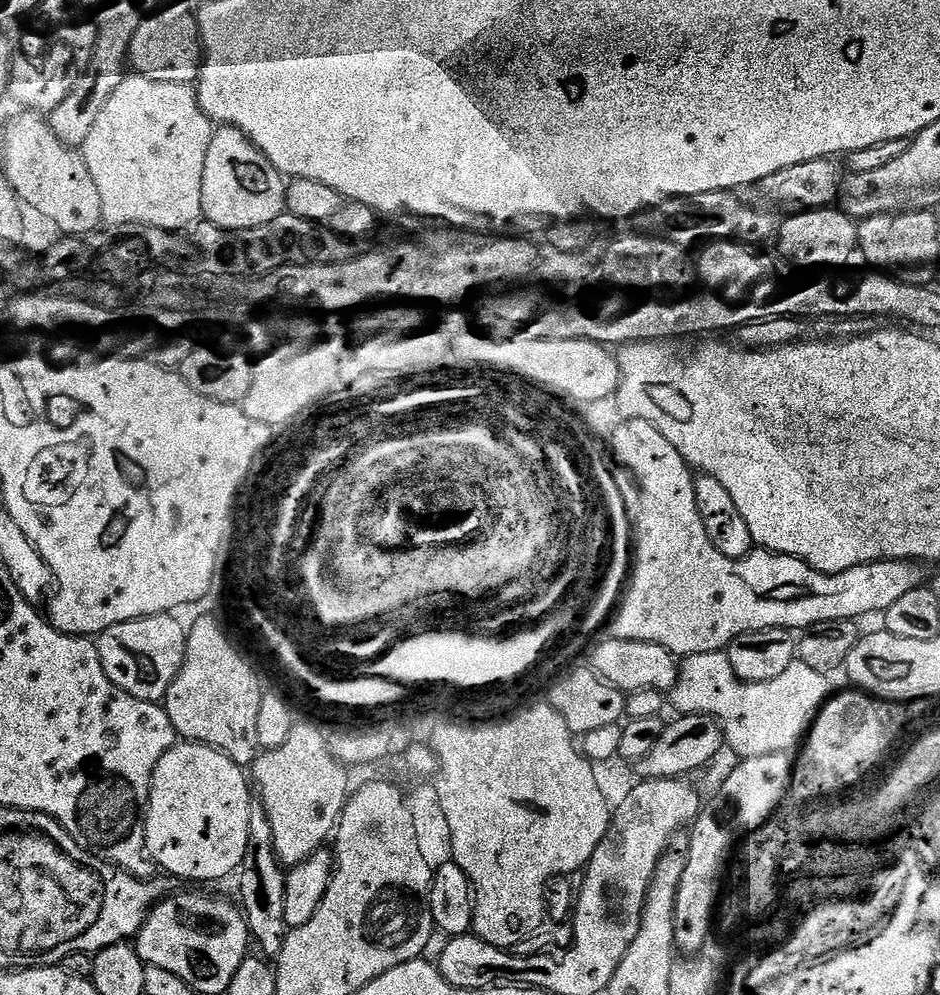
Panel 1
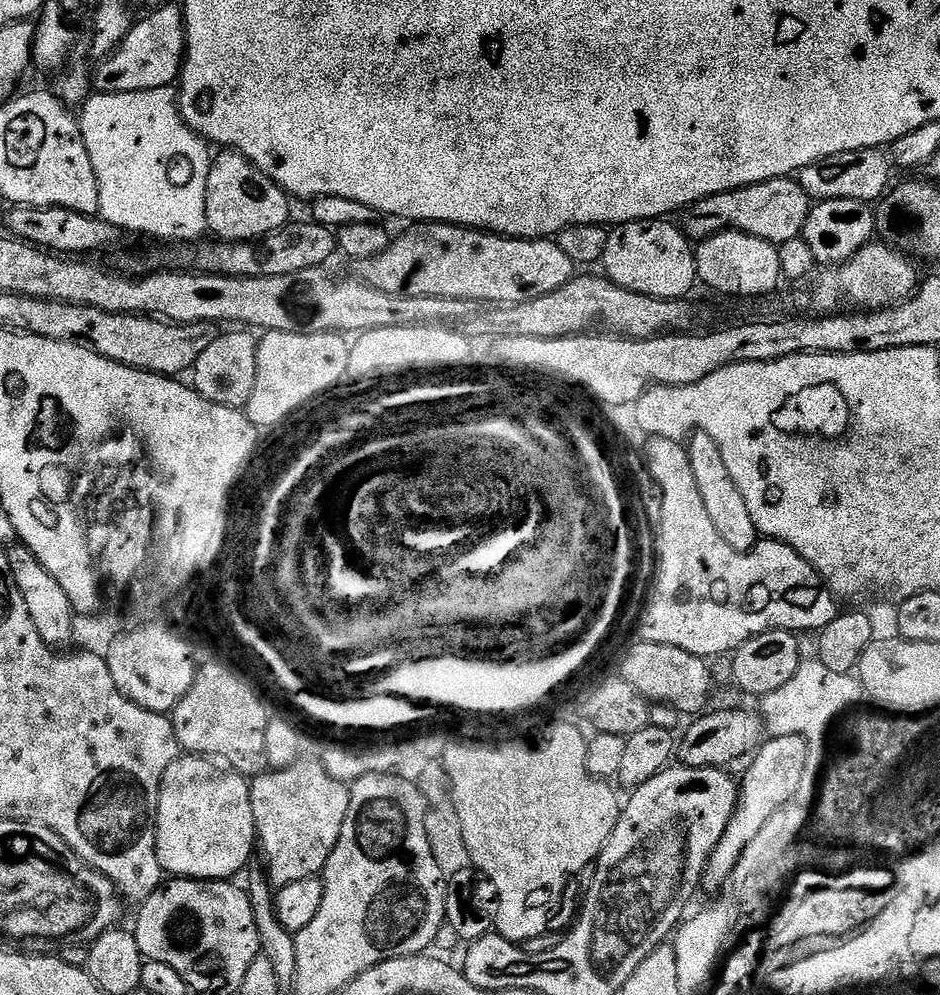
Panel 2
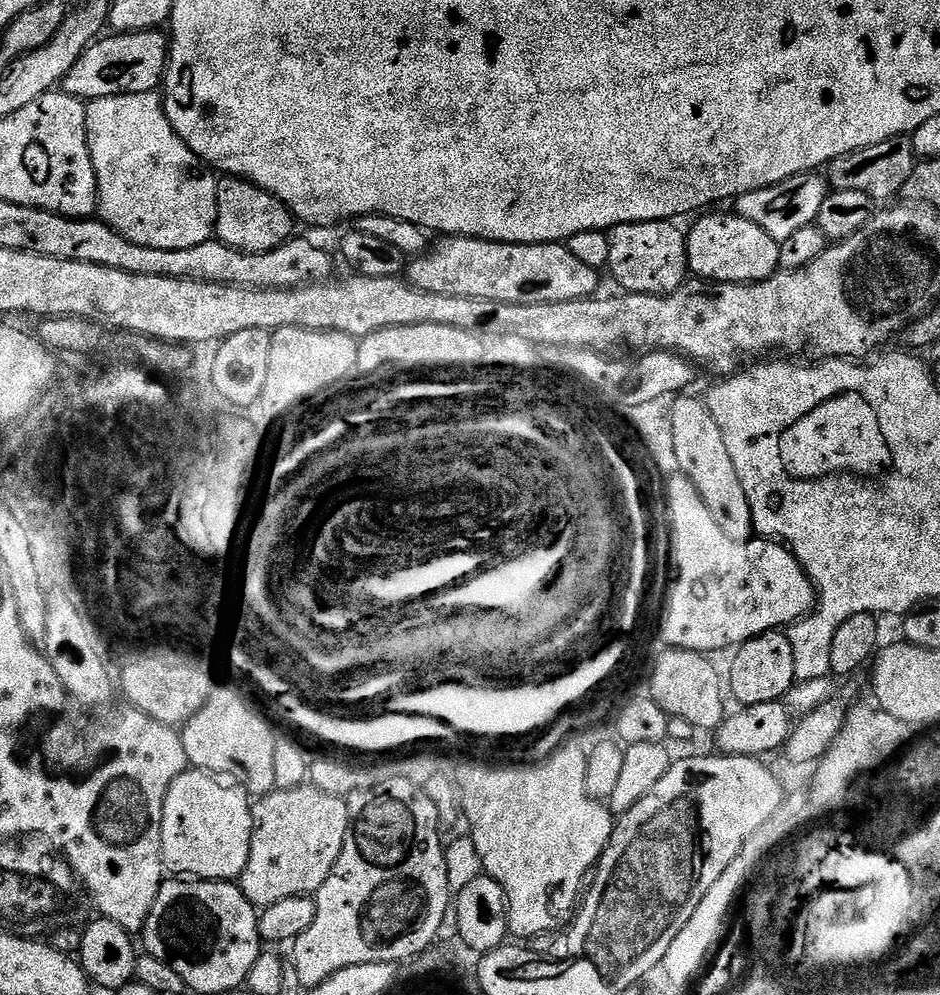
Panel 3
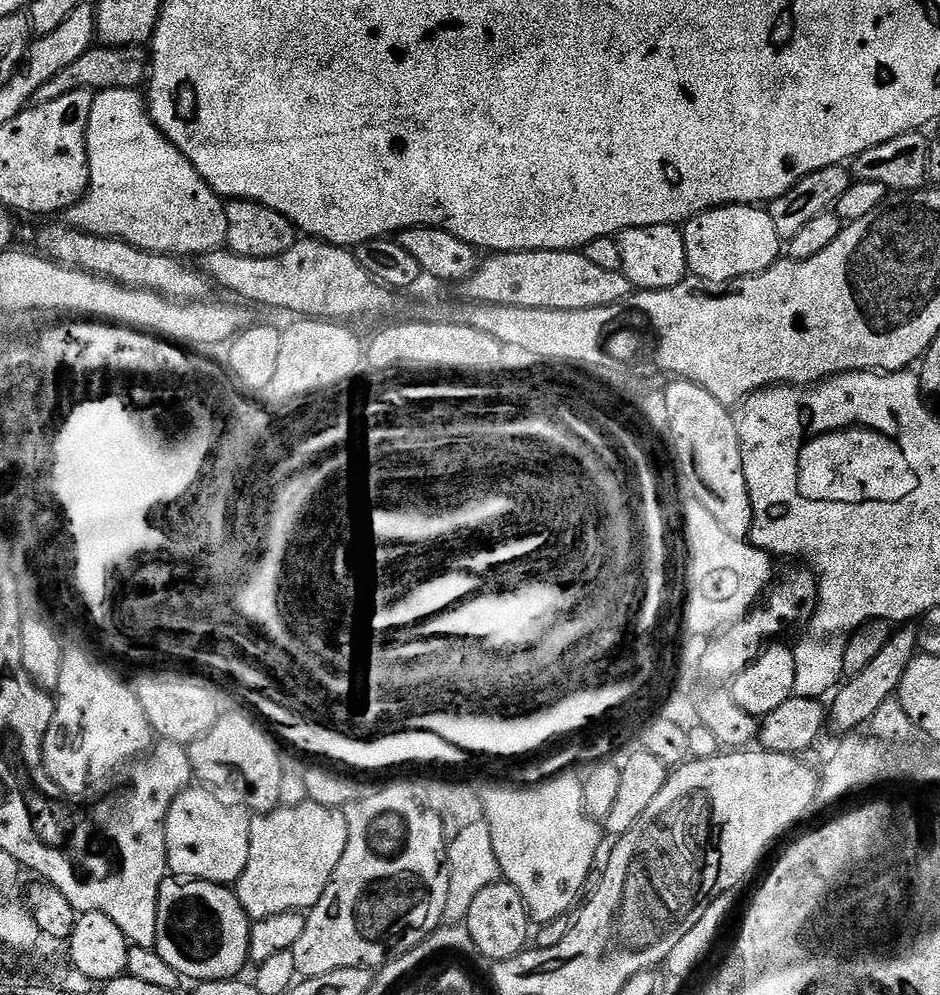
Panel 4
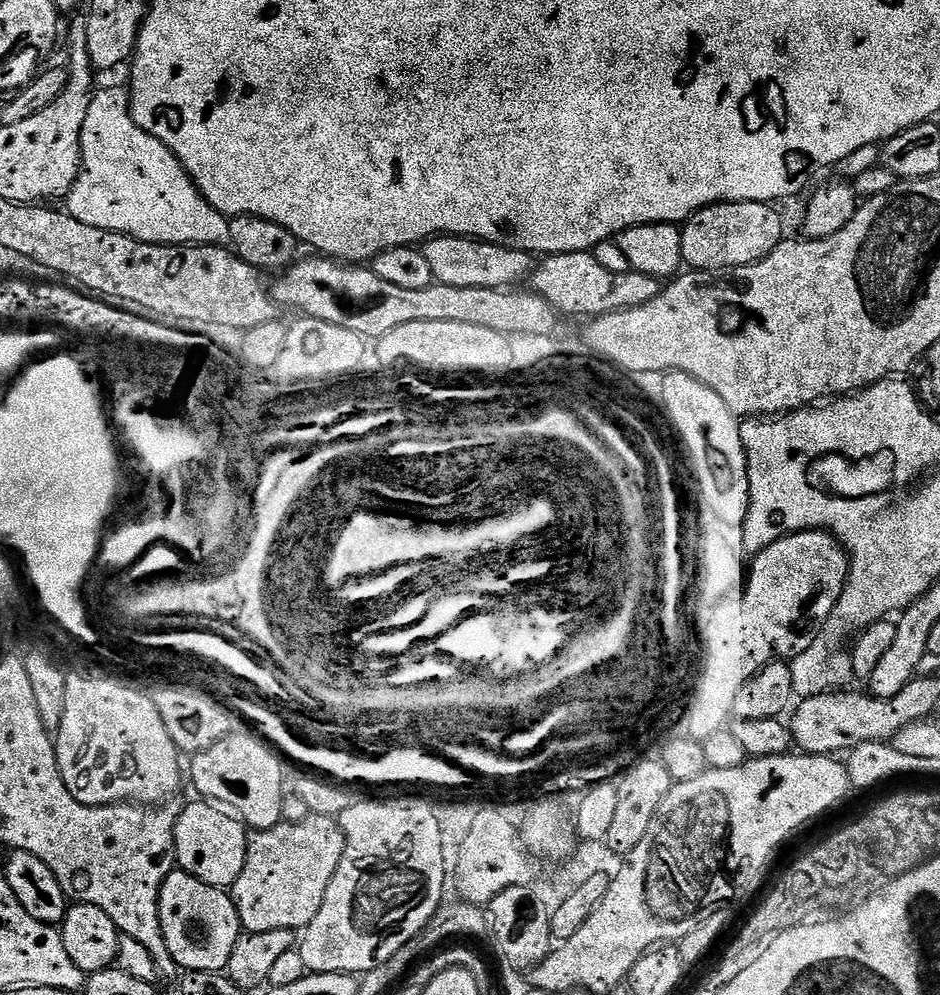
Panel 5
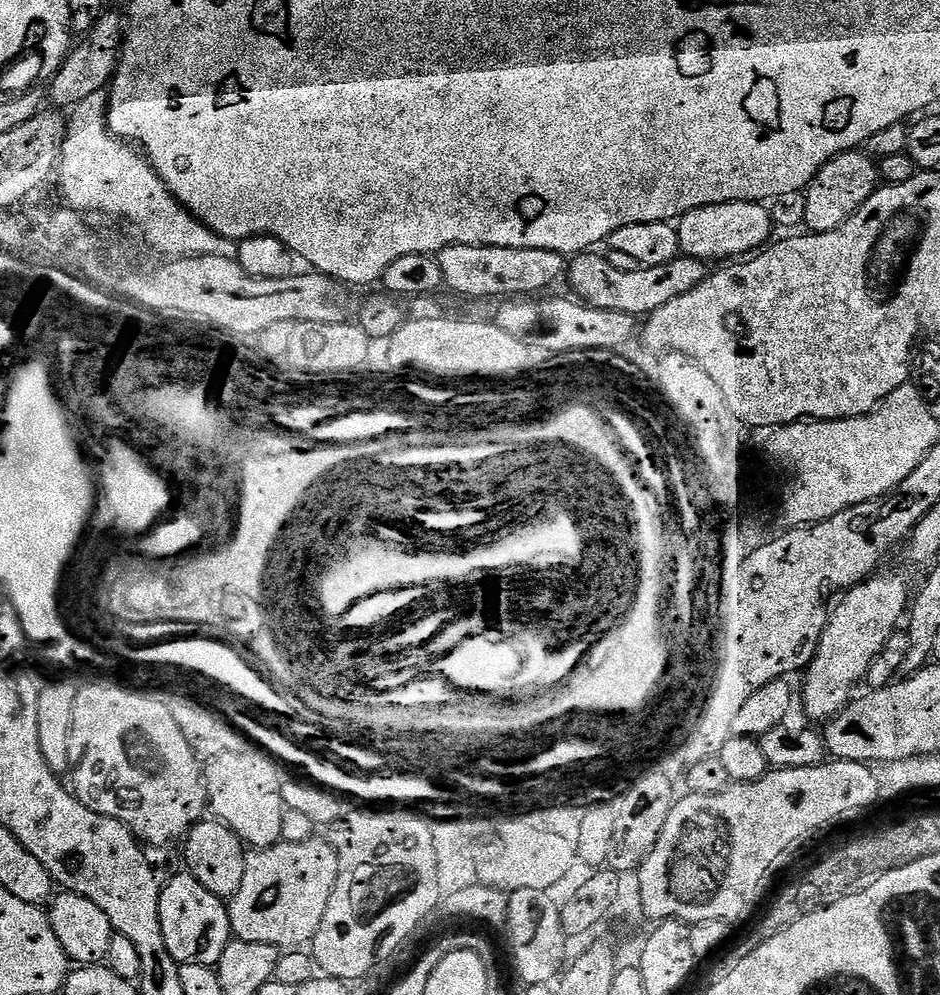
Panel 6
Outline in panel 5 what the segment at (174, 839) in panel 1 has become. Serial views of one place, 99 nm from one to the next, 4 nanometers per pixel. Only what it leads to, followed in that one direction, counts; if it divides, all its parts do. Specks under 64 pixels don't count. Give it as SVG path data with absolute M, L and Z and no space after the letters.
M208 802L192 804L177 815L176 864L183 871L215 888L231 889L246 862L249 833L235 815Z

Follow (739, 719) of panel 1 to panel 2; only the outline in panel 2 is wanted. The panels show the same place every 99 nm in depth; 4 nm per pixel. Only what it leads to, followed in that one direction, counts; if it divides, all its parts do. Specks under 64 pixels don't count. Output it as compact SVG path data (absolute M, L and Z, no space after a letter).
M805 659L785 686L761 699L760 716L769 737L803 736L816 747L825 742L832 720L846 708L864 702L865 698L864 687L857 675L837 674L826 669L817 659Z

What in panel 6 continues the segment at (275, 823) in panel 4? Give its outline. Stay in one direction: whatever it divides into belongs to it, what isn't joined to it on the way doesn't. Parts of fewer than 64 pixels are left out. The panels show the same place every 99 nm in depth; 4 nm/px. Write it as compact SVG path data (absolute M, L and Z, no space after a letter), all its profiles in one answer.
M327 839L275 844L247 853L242 886L227 901L235 939L266 942L281 950L307 945L325 927L322 914L330 906L330 894L338 882L340 859Z

